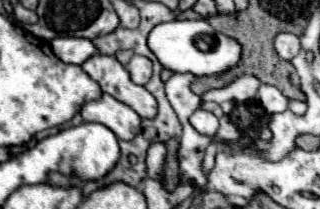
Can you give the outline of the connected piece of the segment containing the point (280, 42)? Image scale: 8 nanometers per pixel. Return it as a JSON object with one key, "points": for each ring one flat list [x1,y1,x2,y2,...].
{"points":[[279,33,277,39,275,39,275,49,277,49,279,57,290,61,293,57,298,55,301,49,300,39,291,33]]}

